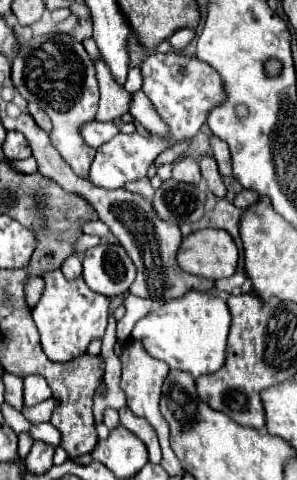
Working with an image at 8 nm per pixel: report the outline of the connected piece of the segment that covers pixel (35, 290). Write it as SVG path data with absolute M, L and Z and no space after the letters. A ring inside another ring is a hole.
M30 277L26 283L26 297L28 297L28 305L34 307L34 303L40 301L44 293L44 281L40 277Z

